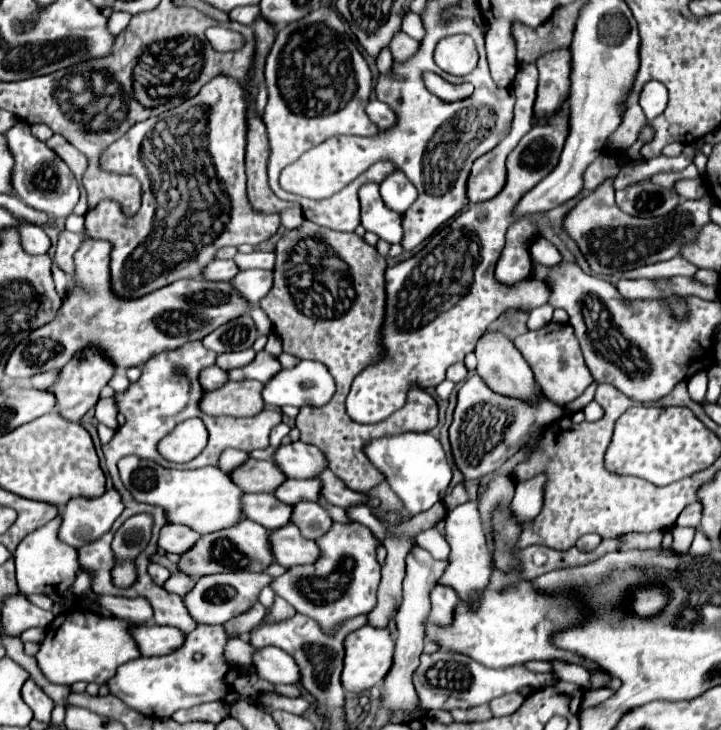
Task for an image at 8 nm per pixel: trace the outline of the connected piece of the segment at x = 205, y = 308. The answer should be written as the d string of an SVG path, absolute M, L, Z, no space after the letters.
M86 240L76 252L76 276L68 298L64 300L58 316L32 332L24 344L14 348L6 374L12 378L28 378L38 372L62 368L76 350L96 346L118 368L142 366L146 360L160 352L176 350L186 342L202 340L218 326L240 318L252 306L238 294L230 282L210 280L178 280L150 296L138 300L122 300L110 292L108 276L110 244L104 240Z

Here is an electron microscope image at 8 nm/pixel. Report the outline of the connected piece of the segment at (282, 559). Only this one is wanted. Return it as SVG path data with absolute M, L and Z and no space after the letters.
M286 524L286 528L274 530L270 536L270 544L274 548L276 562L284 568L314 564L320 558L318 544L314 540L304 538L294 524Z

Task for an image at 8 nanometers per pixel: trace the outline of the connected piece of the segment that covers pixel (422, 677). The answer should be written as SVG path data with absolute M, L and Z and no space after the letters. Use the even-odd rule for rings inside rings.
M436 652L436 654L422 654L420 666L414 672L414 688L418 694L418 704L426 710L454 710L454 708L474 708L486 704L498 696L516 692L522 686L532 688L546 688L558 682L556 674L538 674L528 670L526 666L514 668L486 668L472 660L470 656L458 652ZM430 672L430 674L428 674Z

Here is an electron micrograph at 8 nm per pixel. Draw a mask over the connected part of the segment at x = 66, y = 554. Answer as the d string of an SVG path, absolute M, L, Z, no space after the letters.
M58 514L54 520L50 520L42 528L34 530L30 536L26 536L18 544L18 548L14 552L16 580L18 580L18 588L24 596L28 596L28 594L60 594L60 592L68 590L72 586L72 582L76 580L76 572L80 570L78 554L72 546L64 544L58 538L60 524L62 524L62 514Z

